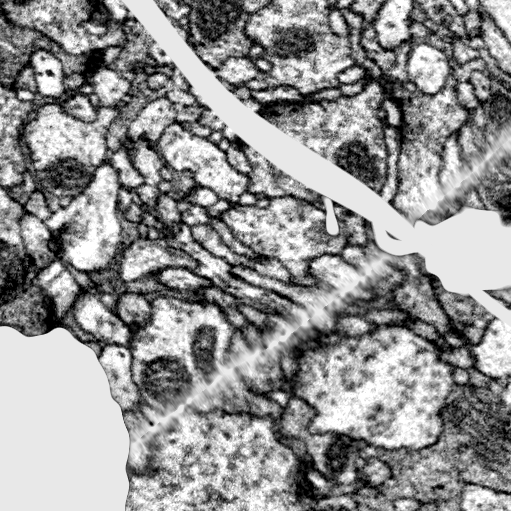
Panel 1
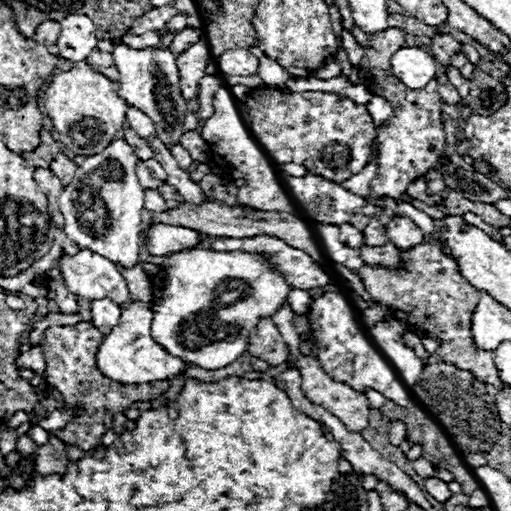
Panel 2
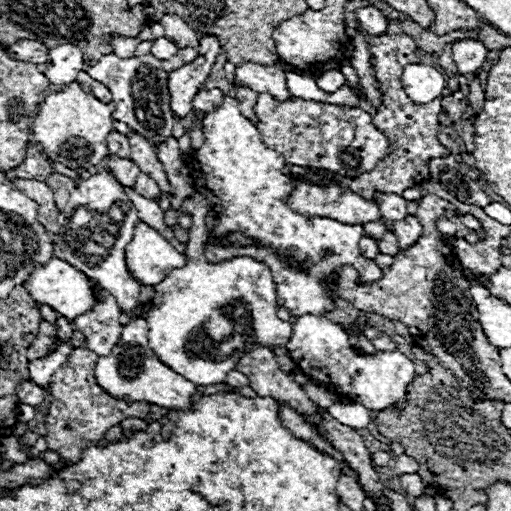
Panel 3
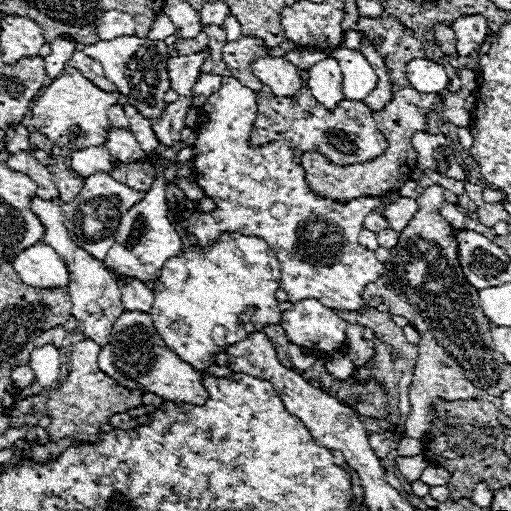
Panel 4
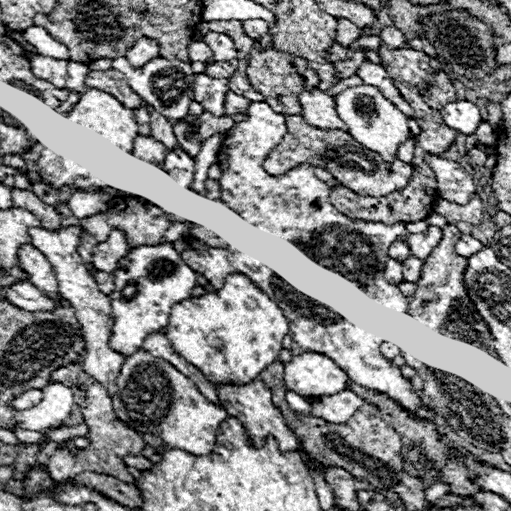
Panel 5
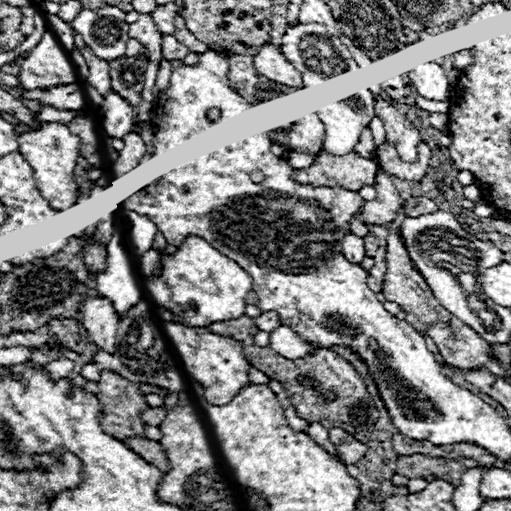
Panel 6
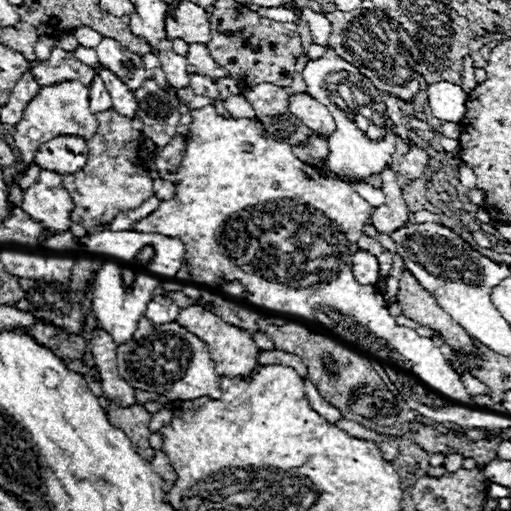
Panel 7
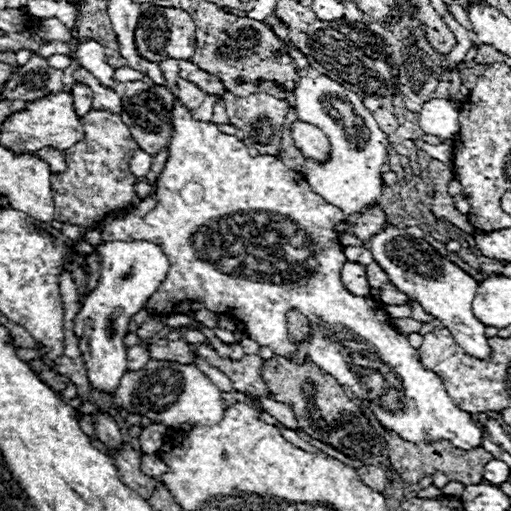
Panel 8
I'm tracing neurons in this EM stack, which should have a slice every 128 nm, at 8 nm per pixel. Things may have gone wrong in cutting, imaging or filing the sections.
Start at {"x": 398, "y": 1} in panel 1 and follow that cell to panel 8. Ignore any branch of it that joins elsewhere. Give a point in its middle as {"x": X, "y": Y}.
{"x": 326, "y": 8}

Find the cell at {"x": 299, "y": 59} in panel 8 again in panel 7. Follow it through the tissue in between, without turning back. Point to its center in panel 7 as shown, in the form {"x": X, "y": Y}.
{"x": 277, "y": 14}

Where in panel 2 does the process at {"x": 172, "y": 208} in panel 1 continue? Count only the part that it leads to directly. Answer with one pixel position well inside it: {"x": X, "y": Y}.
{"x": 182, "y": 157}

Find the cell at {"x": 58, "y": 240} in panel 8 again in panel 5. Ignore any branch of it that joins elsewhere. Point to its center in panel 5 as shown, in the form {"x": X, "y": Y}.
{"x": 32, "y": 260}

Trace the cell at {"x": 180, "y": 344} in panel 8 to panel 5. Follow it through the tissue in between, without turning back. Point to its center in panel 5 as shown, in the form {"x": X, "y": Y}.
{"x": 253, "y": 406}

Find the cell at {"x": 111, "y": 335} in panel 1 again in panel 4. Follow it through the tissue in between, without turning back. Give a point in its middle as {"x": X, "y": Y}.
{"x": 40, "y": 266}

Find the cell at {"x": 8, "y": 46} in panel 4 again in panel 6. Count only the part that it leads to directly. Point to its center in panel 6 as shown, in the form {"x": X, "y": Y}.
{"x": 27, "y": 15}

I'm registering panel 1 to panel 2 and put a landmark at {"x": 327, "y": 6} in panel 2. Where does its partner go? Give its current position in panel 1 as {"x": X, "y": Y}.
{"x": 339, "y": 13}

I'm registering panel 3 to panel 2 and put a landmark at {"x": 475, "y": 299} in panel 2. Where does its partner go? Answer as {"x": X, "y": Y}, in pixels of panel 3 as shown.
{"x": 483, "y": 312}

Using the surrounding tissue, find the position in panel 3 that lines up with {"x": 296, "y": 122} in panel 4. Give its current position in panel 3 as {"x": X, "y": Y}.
{"x": 295, "y": 132}

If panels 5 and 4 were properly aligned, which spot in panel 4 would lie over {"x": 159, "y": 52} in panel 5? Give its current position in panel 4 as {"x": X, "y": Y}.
{"x": 128, "y": 29}

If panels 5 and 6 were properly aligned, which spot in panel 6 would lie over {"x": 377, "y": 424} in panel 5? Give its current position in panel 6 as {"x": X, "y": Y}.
{"x": 357, "y": 366}

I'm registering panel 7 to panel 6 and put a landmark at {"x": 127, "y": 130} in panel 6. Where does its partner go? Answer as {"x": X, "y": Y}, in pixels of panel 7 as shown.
{"x": 159, "y": 171}

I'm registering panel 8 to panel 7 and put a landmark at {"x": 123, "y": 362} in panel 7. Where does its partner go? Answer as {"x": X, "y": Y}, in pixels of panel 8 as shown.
{"x": 107, "y": 396}

